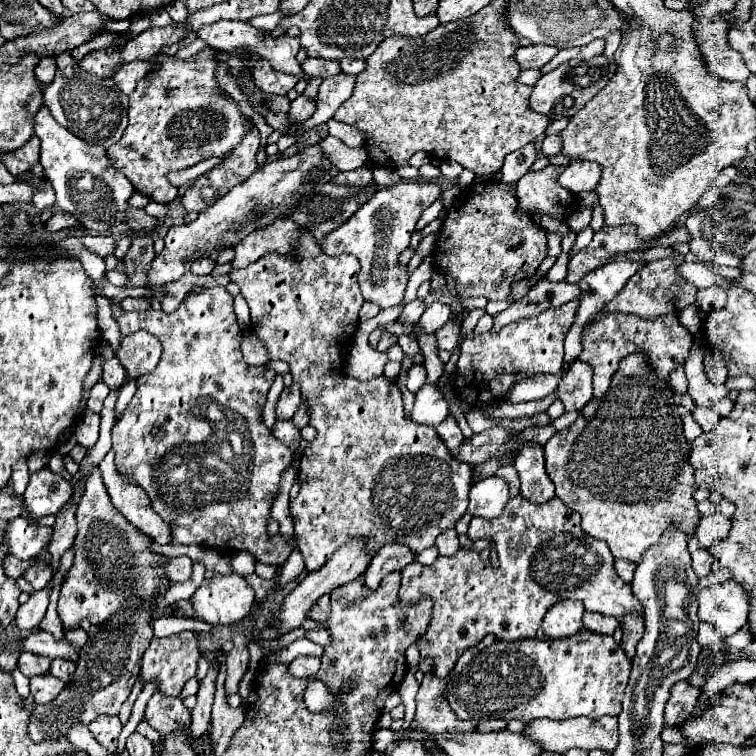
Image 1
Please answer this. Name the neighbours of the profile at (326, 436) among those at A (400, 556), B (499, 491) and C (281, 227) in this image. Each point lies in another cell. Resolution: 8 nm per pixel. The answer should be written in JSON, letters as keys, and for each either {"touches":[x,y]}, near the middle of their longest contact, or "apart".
{"A":{"touches":[395,542]},"B":{"touches":[468,496]},"C":{"touches":[270,252]}}

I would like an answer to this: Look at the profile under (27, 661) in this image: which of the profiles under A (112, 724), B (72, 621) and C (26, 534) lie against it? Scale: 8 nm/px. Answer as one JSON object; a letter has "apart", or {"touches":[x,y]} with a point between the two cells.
{"A":"apart","B":"apart","C":"apart"}

